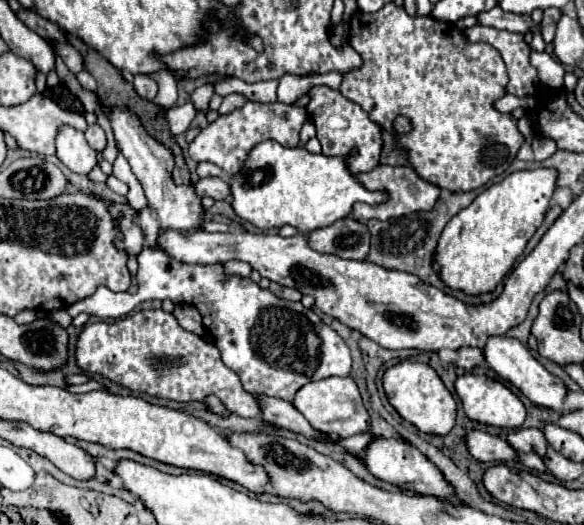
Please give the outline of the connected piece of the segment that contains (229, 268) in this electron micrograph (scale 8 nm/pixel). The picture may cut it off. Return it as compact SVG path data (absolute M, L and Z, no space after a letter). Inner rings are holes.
M227 262L227 264L223 266L223 270L225 270L225 274L227 274L227 276L235 274L235 276L247 278L247 276L251 274L251 266L249 266L249 264L245 264L245 262Z

